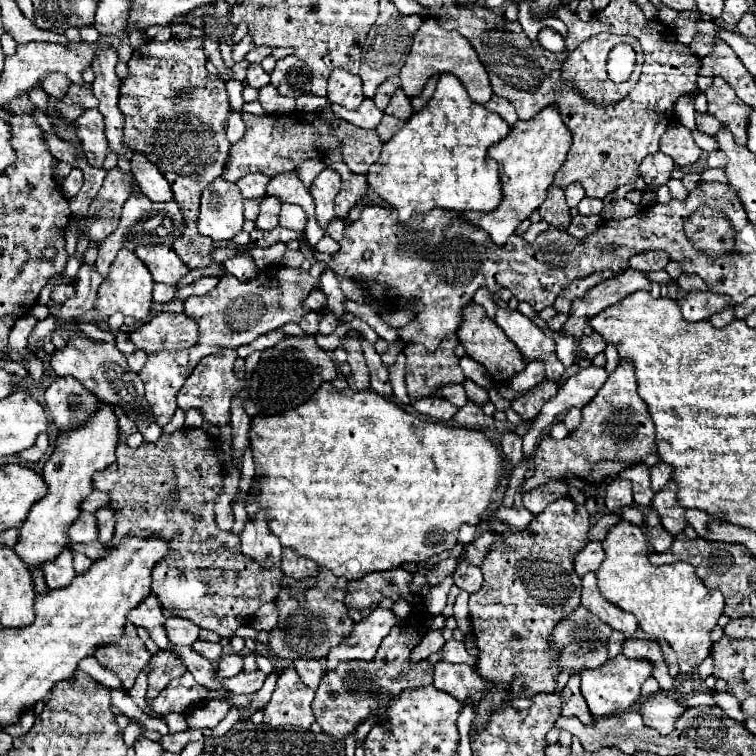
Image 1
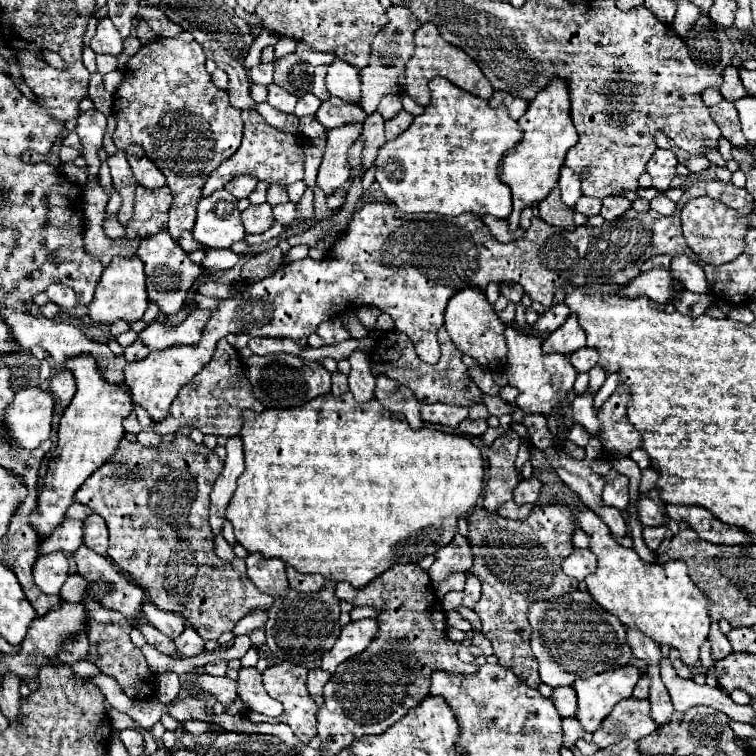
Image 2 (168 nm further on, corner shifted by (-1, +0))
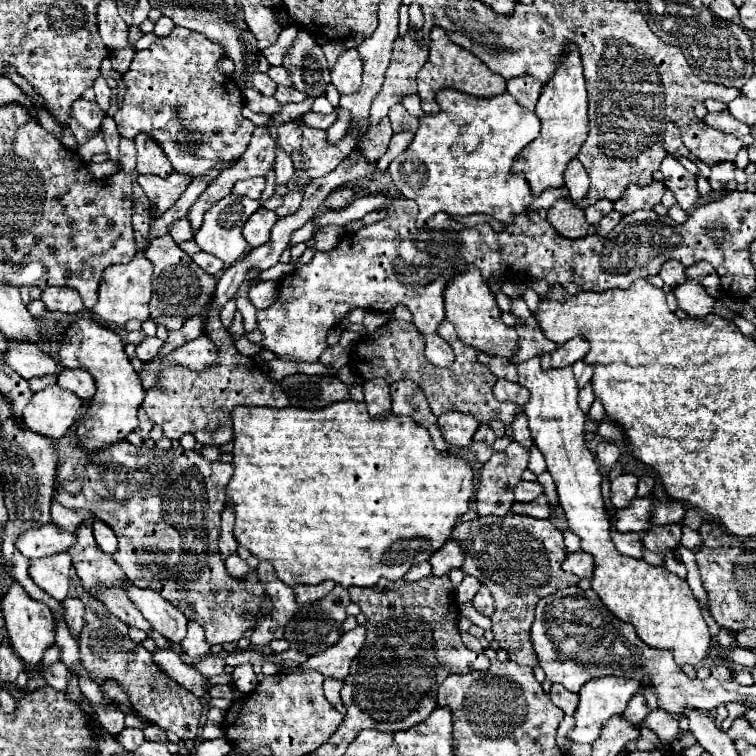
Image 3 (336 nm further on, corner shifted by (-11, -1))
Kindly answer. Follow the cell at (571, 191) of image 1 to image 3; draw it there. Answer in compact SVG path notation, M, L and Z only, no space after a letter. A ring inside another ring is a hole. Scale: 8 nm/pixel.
M574 158L568 164L568 168L564 172L564 182L566 182L566 188L570 192L570 200L574 204L584 204L586 194L588 194L588 186L590 186L590 180L588 180L586 168L580 164L578 158Z

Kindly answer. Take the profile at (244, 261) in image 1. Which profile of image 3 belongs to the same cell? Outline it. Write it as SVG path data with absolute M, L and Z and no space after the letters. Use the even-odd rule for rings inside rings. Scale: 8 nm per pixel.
M206 252L194 254L192 260L194 260L204 272L208 272L208 274L212 274L212 276L216 276L216 274L220 274L220 272L224 270L224 262L220 262L220 258L216 258L216 256L212 256L212 254L206 254Z

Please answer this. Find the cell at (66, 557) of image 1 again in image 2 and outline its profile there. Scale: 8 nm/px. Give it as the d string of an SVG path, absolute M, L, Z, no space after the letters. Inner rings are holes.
M56 551L50 555L40 555L32 569L34 583L46 595L56 595L68 577L68 559L64 553Z

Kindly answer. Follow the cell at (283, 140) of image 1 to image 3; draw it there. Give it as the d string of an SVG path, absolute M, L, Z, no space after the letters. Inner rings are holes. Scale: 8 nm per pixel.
M256 126L254 128L254 134L252 134L252 140L248 144L248 150L244 152L244 156L240 160L236 160L232 166L224 168L220 172L220 176L216 176L216 180L200 194L200 198L194 202L194 206L188 210L188 220L192 222L192 230L198 230L200 228L200 222L202 222L202 216L204 212L214 206L220 198L228 196L232 192L232 186L238 182L238 180L244 180L244 178L252 178L252 176L266 176L270 170L274 170L274 160L276 160L276 140L270 136L270 128L268 126Z

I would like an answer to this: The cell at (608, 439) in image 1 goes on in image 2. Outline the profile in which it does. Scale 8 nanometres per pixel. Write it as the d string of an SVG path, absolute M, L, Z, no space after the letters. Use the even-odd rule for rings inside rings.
M618 385L618 389L598 411L598 419L604 425L604 431L598 439L602 441L604 449L610 453L628 455L632 449L640 447L640 433L626 419L628 401L630 401L628 387Z

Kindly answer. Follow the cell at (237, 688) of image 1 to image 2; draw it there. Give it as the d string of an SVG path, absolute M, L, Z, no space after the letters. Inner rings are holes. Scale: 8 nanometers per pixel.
M196 675L194 677L194 685L204 691L214 695L224 707L228 707L238 695L236 695L236 681L228 679L228 677L212 677L212 675Z

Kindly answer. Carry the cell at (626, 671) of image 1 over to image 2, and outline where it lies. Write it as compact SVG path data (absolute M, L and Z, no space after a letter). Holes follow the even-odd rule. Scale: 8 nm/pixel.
M632 665L612 669L608 673L598 673L594 677L574 681L574 691L578 697L576 719L580 721L582 729L594 733L600 721L610 713L610 709L632 695L636 681L640 679L640 671Z

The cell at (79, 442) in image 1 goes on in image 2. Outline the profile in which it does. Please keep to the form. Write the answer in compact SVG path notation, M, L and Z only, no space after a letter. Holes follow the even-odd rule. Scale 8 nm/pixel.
M82 353L78 357L72 357L70 361L66 361L64 367L68 371L72 371L72 375L76 377L78 391L60 419L58 445L54 449L56 455L48 463L48 473L46 473L44 485L40 489L38 507L30 515L30 521L36 527L38 537L48 535L64 521L64 513L74 503L74 493L78 491L78 487L102 463L106 463L106 459L110 459L110 455L118 447L120 439L124 437L122 421L134 409L130 389L126 385L106 383L106 379L102 377L102 373L96 365L96 359L92 355Z

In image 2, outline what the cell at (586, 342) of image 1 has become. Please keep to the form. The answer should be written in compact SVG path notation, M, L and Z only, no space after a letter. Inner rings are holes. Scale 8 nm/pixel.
M590 347L578 349L576 353L570 355L570 363L578 373L588 373L596 365L596 361L598 361L598 353L596 349L590 349Z

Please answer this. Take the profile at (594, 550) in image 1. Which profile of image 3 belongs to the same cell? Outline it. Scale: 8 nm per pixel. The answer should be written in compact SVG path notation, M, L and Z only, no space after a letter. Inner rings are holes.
M570 552L568 558L562 562L566 572L576 574L578 578L592 578L594 574L594 558L588 552Z

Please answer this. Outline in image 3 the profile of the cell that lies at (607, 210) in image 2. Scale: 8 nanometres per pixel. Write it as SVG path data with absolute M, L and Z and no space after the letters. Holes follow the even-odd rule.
M612 210L608 216L602 218L602 222L600 222L600 232L598 232L598 234L600 234L600 236L606 236L606 234L608 234L616 224L618 224L620 218L622 218L622 214L616 212L616 210Z

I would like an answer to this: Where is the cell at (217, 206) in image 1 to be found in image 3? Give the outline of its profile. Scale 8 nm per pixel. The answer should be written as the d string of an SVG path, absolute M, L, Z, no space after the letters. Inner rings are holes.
M228 194L226 198L222 198L216 206L212 206L204 214L204 222L202 222L202 226L200 226L200 230L196 232L196 238L194 238L198 248L202 252L214 254L216 258L220 258L226 264L240 260L248 250L248 242L242 236L242 226L252 216L252 212L256 212L260 206L262 206L260 200L250 200L250 198L236 196L236 194Z

